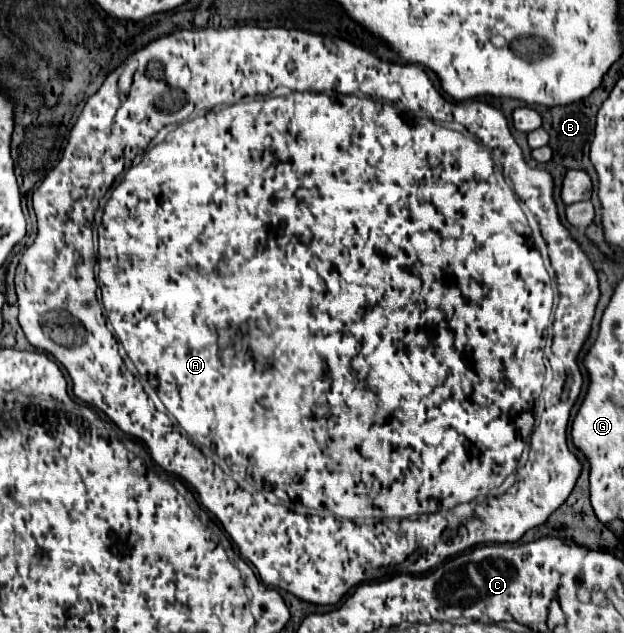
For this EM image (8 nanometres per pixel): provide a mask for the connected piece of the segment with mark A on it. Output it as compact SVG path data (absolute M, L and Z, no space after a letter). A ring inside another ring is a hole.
M231 27L231 28L205 28L205 29L202 29L202 31L176 31L176 33L170 33L170 35L166 35L166 37L160 37L160 39L154 39L154 41L150 41L150 43L148 43L148 45L146 45L146 47L144 47L144 49L142 49L142 53L140 53L140 51L138 51L138 53L136 53L136 55L132 55L132 57L130 57L130 59L132 59L132 61L134 61L134 65L132 65L132 71L130 71L130 75L128 75L128 79L126 79L126 81L124 81L124 85L126 85L126 87L124 87L124 93L116 93L116 85L120 85L120 79L122 79L122 69L116 69L116 71L114 71L114 73L110 73L110 75L108 75L108 77L106 77L106 81L104 81L104 83L102 83L102 87L100 87L100 89L98 89L98 93L94 93L94 95L92 95L92 97L90 97L90 99L88 99L88 101L86 101L86 105L84 105L84 111L82 111L82 115L80 115L80 117L78 117L78 121L76 121L76 125L74 125L74 129L72 129L72 133L70 133L70 139L68 139L68 145L66 145L66 149L64 149L64 153L62 153L62 159L60 159L60 161L58 161L58 165L56 165L56 167L54 167L54 169L52 169L52 171L50 171L50 173L48 173L48 175L46 175L46 179L44 179L44 181L42 181L42 185L40 185L40 187L38 187L38 189L36 189L36 193L34 193L34 195L32 195L32 201L34 201L34 211L36 211L36 217L38 217L38 235L36 235L36 241L34 241L34 243L32 243L32 245L30 245L30 247L26 247L26 249L24 249L24 251L22 251L22 257L20 257L20 263L18 263L18 267L16 267L16 293L18 293L18 306L19 306L19 315L18 315L18 321L19 321L19 324L20 324L20 327L22 327L22 331L24 331L24 334L25 334L25 337L26 337L26 339L28 339L28 341L29 341L29 343L30 343L30 344L31 344L31 345L32 345L32 346L33 346L33 347L35 347L35 348L36 348L36 349L39 349L39 350L42 350L42 351L46 351L46 353L52 353L52 355L54 355L54 357L56 357L56 359L58 359L58 361L60 361L60 363L62 363L62 365L64 365L64 367L66 367L66 371L68 371L68 375L70 375L70 377L72 377L72 385L73 385L73 387L72 387L72 391L73 391L73 393L74 393L74 395L76 395L76 397L78 397L78 399L80 399L80 401L84 401L84 403L88 403L88 405L92 405L92 407L98 407L98 409L100 409L100 411L104 411L104 413L106 413L106 415L108 415L108 417L110 417L110 419L112 419L112 421L114 421L114 423L116 423L116 425L118 425L118 428L119 428L119 429L120 429L120 430L122 430L122 431L123 431L123 432L124 432L124 433L126 433L126 434L127 434L127 435L129 435L129 436L131 436L131 437L134 437L134 438L138 438L138 439L142 439L142 441L144 441L144 443L146 443L146 445L148 445L148 449L150 449L150 453L152 453L152 457L154 457L154 461L156 461L156 463L158 463L158 465L160 465L160 467L162 467L162 469L166 469L166 471L170 471L170 473L174 473L174 475L178 475L178 477L182 477L182 479L186 479L186 481L188 481L188 483L190 483L190 485L192 485L192 487L194 487L194 489L196 489L196 491L198 491L198 495L200 495L200 501L202 501L202 505L204 505L204 507L206 507L206 509L208 509L208 511L210 511L210 513L212 513L212 515L214 515L214 517L216 517L216 519L218 519L218 521L220 521L220 523L222 523L222 525L224 525L224 529L226 529L226 533L228 533L228 535L230 535L230 537L232 537L232 541L234 541L234 543L236 543L236 545L238 545L238 549L240 549L240 555L242 555L242 557L244 557L244 559L248 559L248 561L250 561L250 563L252 563L252 565L254 565L254 567L256 567L256 569L258 569L258 573L260 573L260 579L262 579L262 581L264 581L264 583L266 583L266 585L270 585L270 587L278 587L278 589L286 589L286 591L290 591L290 593L292 593L292 595L296 595L296 597L298 597L298 599L302 599L302 601L308 601L308 603L316 603L316 605L336 605L336 603L340 603L340 601L342 601L342 597L344 597L344 595L346 595L346 593L348 593L348 591L350 591L350 589L354 589L354 587L356 587L356 585L360 585L360 583L364 583L364 581L384 581L384 577L394 577L394 575L396 575L396 573L412 573L412 575L416 575L416 573L424 573L424 571L428 571L428 569L432 569L432 567L436 567L436 565L440 565L440 563L442 563L442 561L446 561L446 559L448 559L448 557L452 557L452 555L458 555L458 553L462 553L462 551L466 551L466 549L470 549L470 547L474 547L474 545L480 545L480 543L514 543L514 541L518 541L518 539L520 539L520 537L522 537L522 535L524 535L524 533L526 533L526 531L528 531L528 529L532 529L532 527L538 527L538 525L542 525L542 523L544 523L544 521L546 521L546 519L548 519L548 517L550 517L550 513L552 513L552 511L556 511L556 509L558 509L558 507L560 507L560 505L562 505L562 503L564 503L564 501L566 501L566 497L568 497L568 495L570 495L570 491L572 491L572 489L574 489L574 485L576 485L576 479L578 479L578 477L580 477L580 473L582 473L582 461L580 461L580 459L578 459L578 457L576 457L576 453L574 453L574 451L570 451L570 447L568 447L568 439L566 439L566 431L567 431L567 429L568 429L568 423L569 423L569 418L570 418L570 409L572 409L572 407L574 407L574 403L576 403L576 399L578 399L578 395L580 395L580 391L582 391L582 373L580 373L580 367L578 367L578 353L580 353L580 349L582 349L582 345L584 345L584 343L586 343L586 339L588 339L588 335L590 335L590 325L592 325L592 319L594 319L594 309L596 309L596 303L598 303L598 297L600 297L600 291L598 291L598 277L596 277L596 271L594 271L594 267L592 267L592 263L590 263L590 261L588 261L588 257L586 257L586 255L584 255L584 251L582 251L582 249L580 249L580 247L578 247L578 243L576 243L576 241L574 241L574 239L572 239L572 237L570 237L570 233L568 233L568 229L566 229L566 227L564 227L564 225L562 225L562 223L560 223L560 217L558 217L558 209L556 209L556 203L554 203L554 199L552 199L552 187L554 187L554 183L552 183L552 177L550 177L550 173L548 173L548 171L546 171L546 169L544 169L544 168L542 168L542 167L528 167L528 165L526 165L526 161L524 161L524 159L522 159L522 151L520 151L520 147L518 147L518 143L516 143L516 141L514 141L514 137L512 137L512 133L510 133L510 129L508 129L508 123L506 123L506 117L504 117L504 115L502 115L502 111L500 111L500 109L496 109L496 107L492 107L492 105L488 105L488 103L480 103L480 101L472 101L472 103L450 103L450 101L444 101L444 97L442 97L442 95L440 95L440 93L438 93L438 91L436 91L436 89L434 89L434 85L432 85L432 83L430 83L430 79L428 79L428 75L426 75L426 71L424 71L424 69L422 69L422 67L420 67L420 65L404 65L404 63L388 63L388 61L382 61L382 59L378 59L378 57L376 57L376 55L372 55L372 53L368 53L368 51L364 51L364 49L360 49L360 47L354 47L354 45L352 45L352 43L348 43L348 41L344 41L344 39L341 39L341 38L338 38L338 37L324 37L324 35L314 35L314 33L306 33L306 31L296 31L296 29L284 29L284 27L272 27L272 29L262 29L262 27ZM466 105L476 105L476 115L478 115L478 117L472 117L472 115L468 115L468 109L466 109ZM448 123L452 123L452 125L454 125L454 123L458 123L458 125L460 125L460 127L462 127L462 129L466 129L466 133L460 133L460 131L456 131L456 129L448 129L448 127L444 127L444 125L448 125ZM162 129L174 129L174 131L168 131L168 135L166 135L166 137L164 137L164 139L162 139L162 141L160 141L160 143L156 143L156 145L154 145L154 149L152 149L152 147L150 147L150 143L152 143L152 139L154 139L154 137L156 137L156 135L158 135L158 131L162 131ZM116 177L120 177L120 183L118 183L118 185L116 185L116 187L114 187L114 193L112 193L112 197L110 197L110 201L108 201L108 205L106 205L106 209L104 209L104 217L102 217L102 225L100 225L100 229L98 229L98 263L100 263L100 273L98 273L98 274L97 274L97 275L96 275L96 277L94 277L94 263L96 263L96 249L94 249L94 239L92 239L92 213L94 213L94 211L96 211L96 209L98 209L98 199L102 199L102 197L104 197L104 195L106 195L106 191L108 191L108 189L110 189L110 187L112 187L112 181L116 181ZM520 201L522 201L522 203L524 203L524 205L526 205L526 207L528 207L528 209L530 209L530 211L532 211L532 213L534 213L534 216L533 216L533 222L538 222L538 223L540 223L540 231L542 231L542 237L544 237L544 239L546 239L546 243L548 243L548 257L550 257L550 261L552 261L552 267L554 267L554 271L556 271L556 279L558 279L558 290L555 290L555 298L554 298L554 304L553 304L553 309L552 309L552 297L554 297L554 289L552 289L552 283L550 283L550 275L548 275L548 271L546 271L546 267L544 267L544 263L542 263L542 257L540 257L540 251L538 251L538 249L536 249L536 245L534 245L534 241L532 241L532 237L530 237L530 233L531 233L531 228L530 228L530 227L528 227L528 226L529 226L529 224L530 224L530 223L529 223L529 221L528 221L528 220L529 220L529 219L528 219L528 217L527 217L527 213L526 213L526 210L525 210L525 209L523 209L523 208L522 208L522 206L521 206L521 202L520 202ZM96 279L98 279L98 280L97 280L97 282L98 282L98 283L100 283L100 289L102 289L102 303L101 303L101 305L102 305L102 307L86 307L86 303L92 303L92 305L94 305L94 303L96 303ZM548 336L549 336L549 338L550 338L550 340L551 340L551 343L552 343L552 345L551 345L551 346L552 346L552 353L550 353L550 357L548 357L548 360L547 360L547 361L546 361L546 362L547 362L547 363L546 363L546 362L545 362L545 360L544 360L544 349L545 349L545 346L546 346L546 344L547 344L547 337L548 337ZM513 473L515 473L515 474L516 474L516 481L515 481L515 482L516 482L516 483L514 483L514 485L512 485L512 487L510 487L510 489L508 489L508 493L506 493L506 495L500 495L500 497L488 497L488 495L490 495L490 493L492 493L492 491L494 491L494 489L498 489L498 487L500 487L500 485L502 485L502 483L504 483L504 479L506 479L506 477L508 477L508 475L512 475L512 474L513 474ZM474 499L482 499L482 513L486 513L486 521L482 521L482 523L478 523L478 527L472 527L472 529L470 529L470 527L464 527L464 525L458 525L458 523L450 523L450 519L448 519L448 513L452 513L452 509L454 509L454 507L458 507L458 505L462 505L462 503L470 503L470 501L474 501Z

